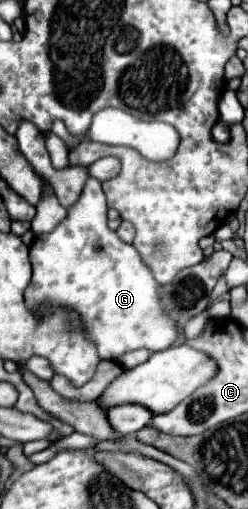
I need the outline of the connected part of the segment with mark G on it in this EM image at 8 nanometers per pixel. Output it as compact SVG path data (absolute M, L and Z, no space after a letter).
M89 178L83 186L79 200L67 208L65 220L51 232L39 236L31 250L29 258L33 264L33 278L25 292L25 300L29 308L37 308L39 304L49 302L51 306L69 306L75 308L83 316L83 324L97 344L97 352L103 360L117 360L121 354L137 348L147 348L149 352L169 348L177 338L177 324L159 308L155 278L151 270L143 264L139 252L133 246L119 240L119 236L107 226L107 202L101 190L101 182Z

